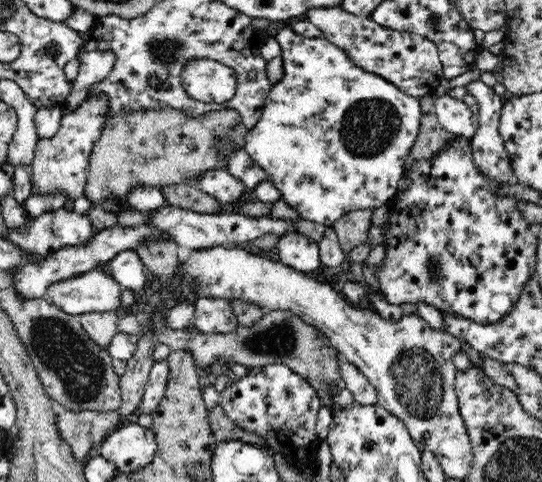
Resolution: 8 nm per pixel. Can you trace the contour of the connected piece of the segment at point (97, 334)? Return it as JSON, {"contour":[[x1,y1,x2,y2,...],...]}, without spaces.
{"contour":[[115,310,87,312,87,314,79,314,77,317,93,343,103,349,108,349,118,333,119,317,115,314]]}

